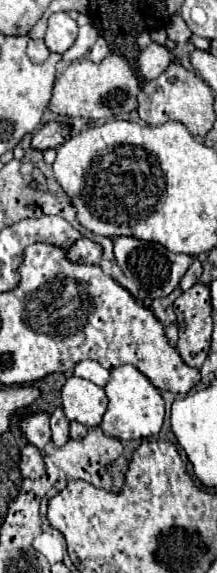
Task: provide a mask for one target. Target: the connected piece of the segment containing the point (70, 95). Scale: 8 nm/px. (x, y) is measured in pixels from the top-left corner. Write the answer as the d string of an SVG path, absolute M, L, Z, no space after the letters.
M109 54L99 64L93 64L91 60L85 58L81 62L73 62L61 76L55 78L49 110L53 114L69 118L75 116L87 120L107 120L135 110L139 90L141 90L139 80L123 56Z

